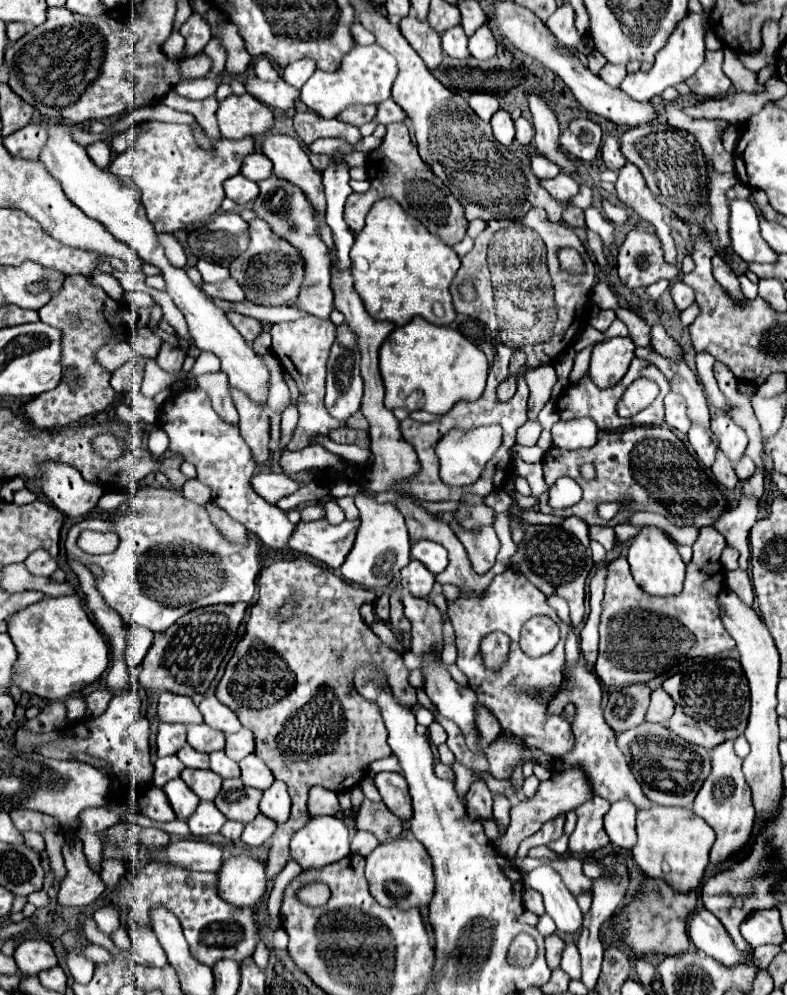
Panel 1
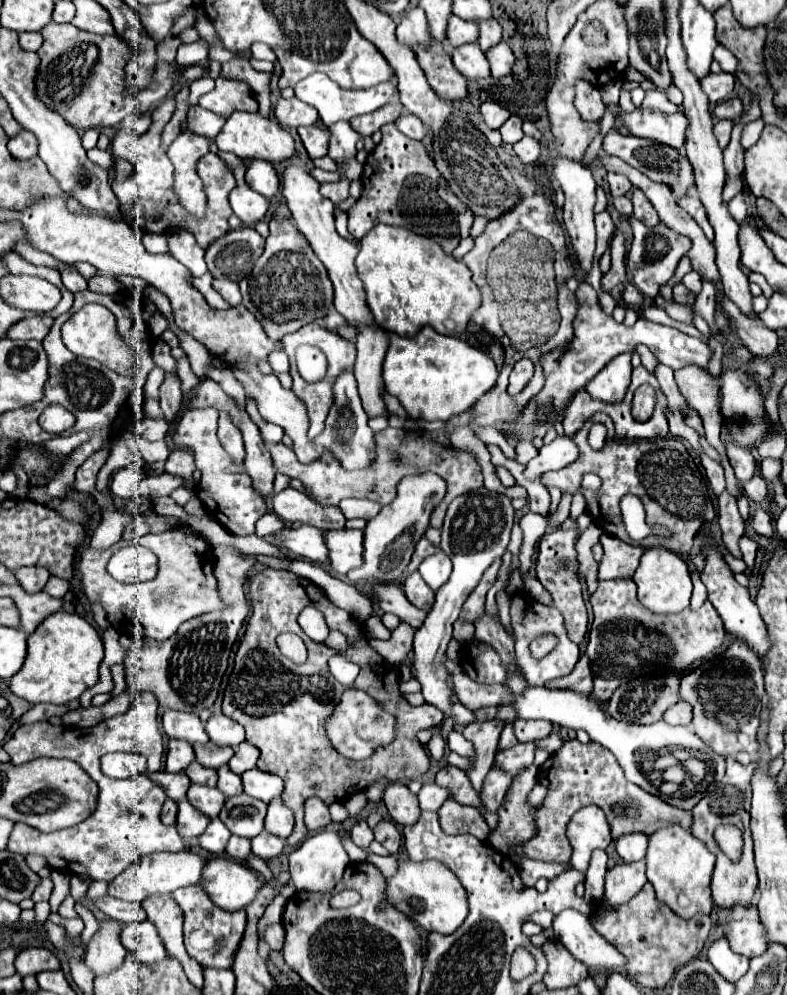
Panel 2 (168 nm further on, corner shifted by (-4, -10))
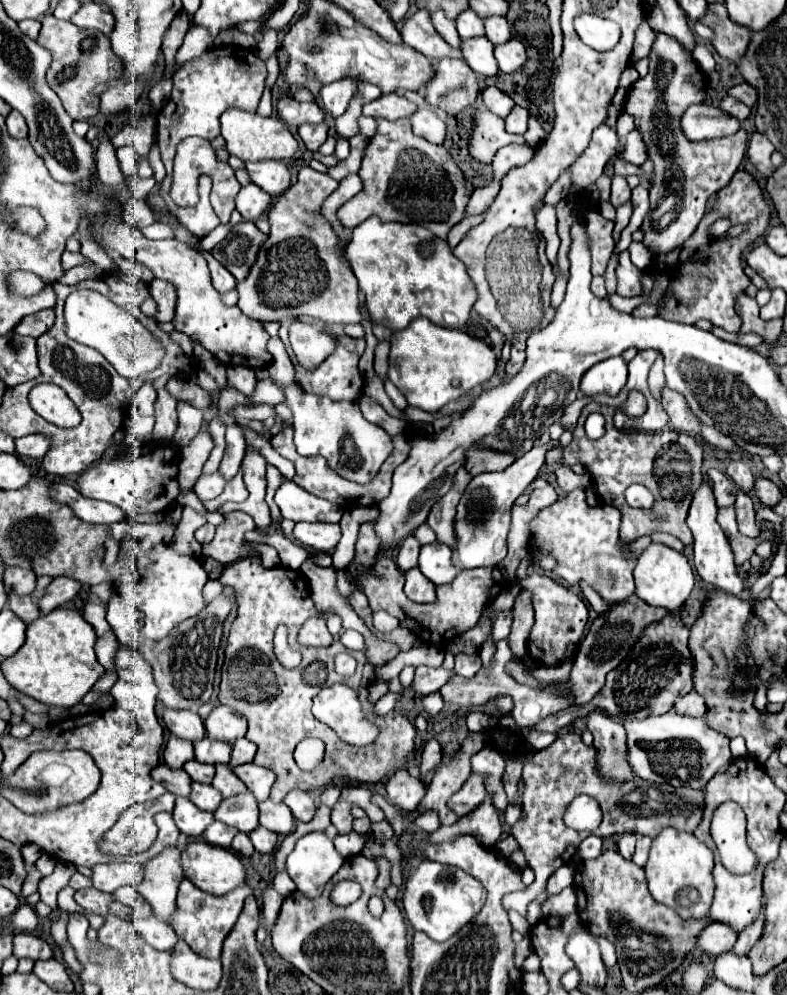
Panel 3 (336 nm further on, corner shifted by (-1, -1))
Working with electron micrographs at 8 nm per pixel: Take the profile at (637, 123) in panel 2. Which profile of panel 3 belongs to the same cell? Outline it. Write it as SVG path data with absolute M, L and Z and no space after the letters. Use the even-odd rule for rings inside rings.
M691 105L683 119L681 129L685 137L699 141L699 139L711 139L711 137L729 137L737 133L741 127L739 119L729 115L727 111L713 107L713 105Z

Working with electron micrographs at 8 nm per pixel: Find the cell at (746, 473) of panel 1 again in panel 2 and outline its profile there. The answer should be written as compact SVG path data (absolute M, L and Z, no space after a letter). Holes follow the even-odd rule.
M754 474L752 480L748 480L744 484L744 494L754 500L754 502L764 502L766 500L766 494L768 494L768 484L766 480L760 476L760 474Z

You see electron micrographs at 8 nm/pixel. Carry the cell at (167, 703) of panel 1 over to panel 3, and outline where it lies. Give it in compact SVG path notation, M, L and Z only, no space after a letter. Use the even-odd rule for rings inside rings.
M165 709L163 721L165 721L167 729L175 737L179 737L179 739L199 741L199 739L205 737L203 721L201 721L201 717L195 711L173 711L173 709Z

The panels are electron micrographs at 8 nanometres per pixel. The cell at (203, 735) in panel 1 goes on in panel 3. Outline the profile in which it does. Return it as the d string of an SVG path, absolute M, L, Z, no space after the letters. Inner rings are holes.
M203 737L195 745L195 759L205 761L209 765L227 765L231 755L231 745L225 741L215 741L209 737Z

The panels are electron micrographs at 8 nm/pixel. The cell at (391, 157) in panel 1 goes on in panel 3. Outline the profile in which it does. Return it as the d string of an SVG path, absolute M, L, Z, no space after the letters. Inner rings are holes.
M377 119L377 131L369 139L363 155L363 163L359 169L359 177L363 179L363 191L357 193L353 199L343 203L337 209L337 219L343 223L343 227L353 229L359 223L363 223L367 217L377 215L385 221L399 221L399 223L415 223L425 229L429 229L433 235L445 239L449 229L459 223L465 217L465 203L469 201L473 193L473 183L465 179L463 171L455 165L453 157L441 147L425 141L423 137L417 137L411 131L409 119L397 119L397 121L381 121Z

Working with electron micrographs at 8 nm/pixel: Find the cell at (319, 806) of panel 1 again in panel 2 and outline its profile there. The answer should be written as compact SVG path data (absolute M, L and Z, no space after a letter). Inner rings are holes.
M308 798L306 804L304 804L304 808L306 808L304 822L306 822L306 828L310 832L322 830L322 828L326 828L332 822L330 812L328 812L328 806L320 798Z

